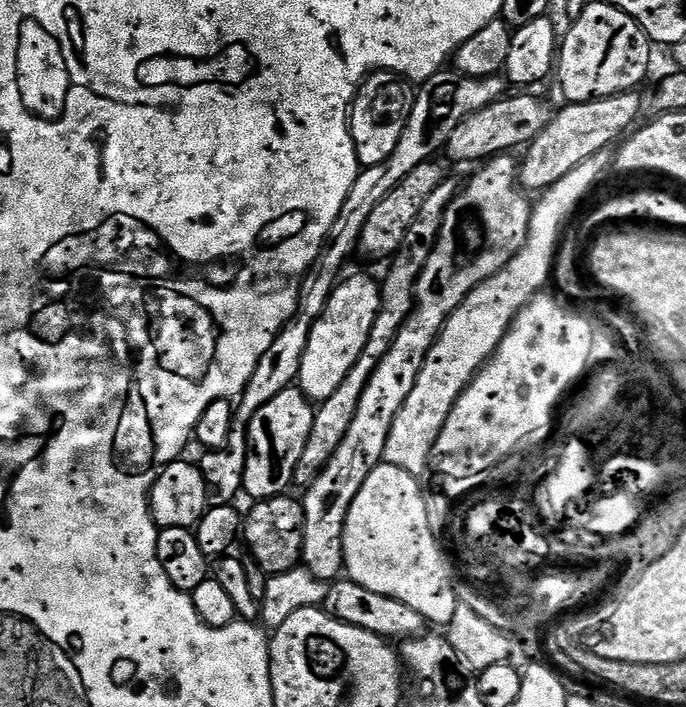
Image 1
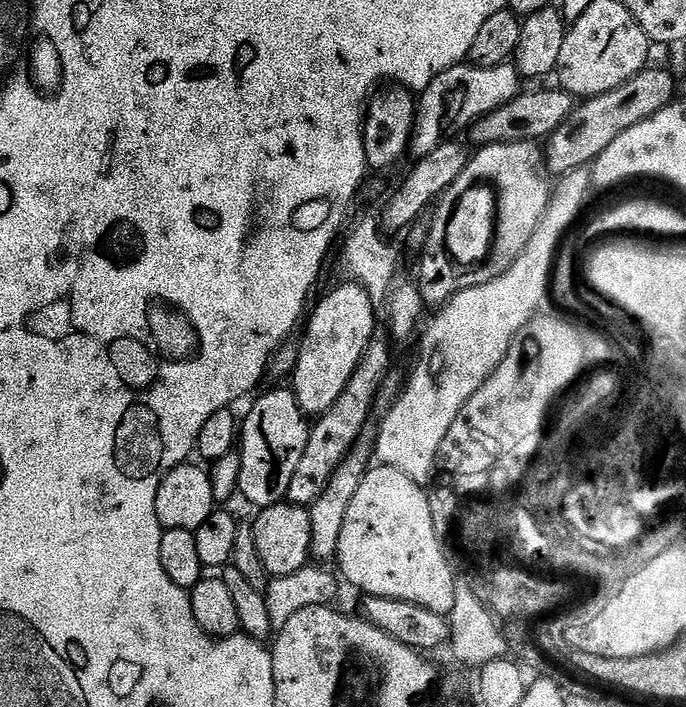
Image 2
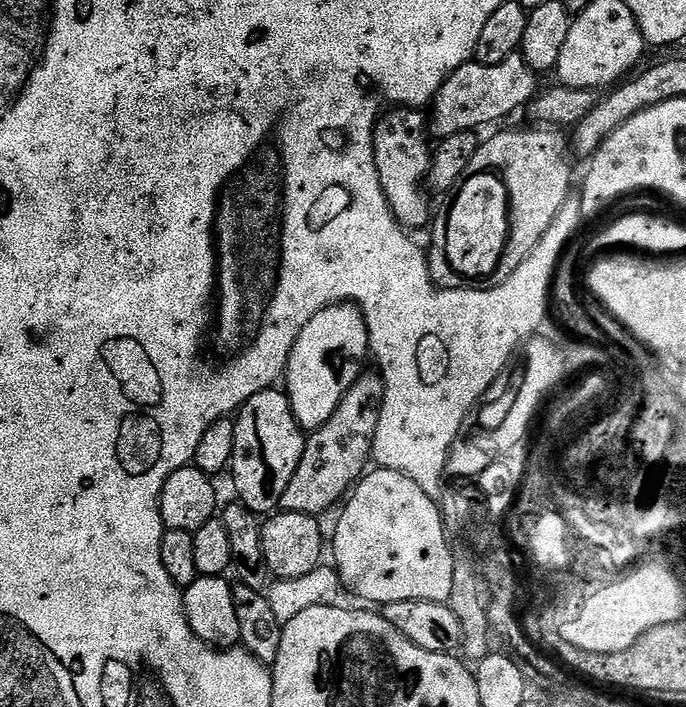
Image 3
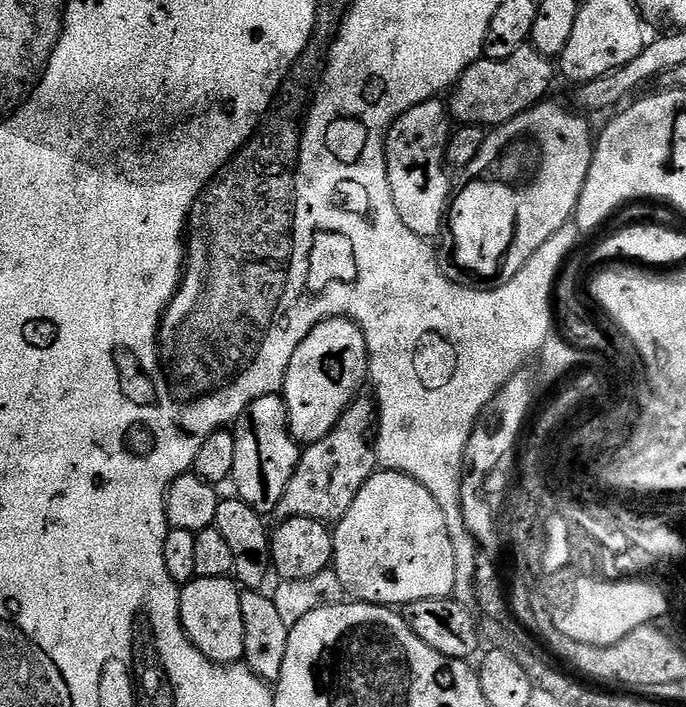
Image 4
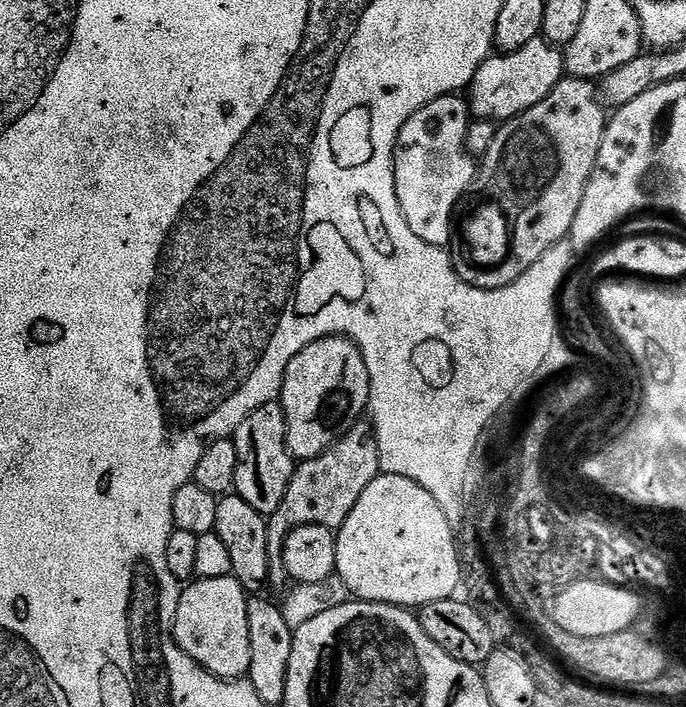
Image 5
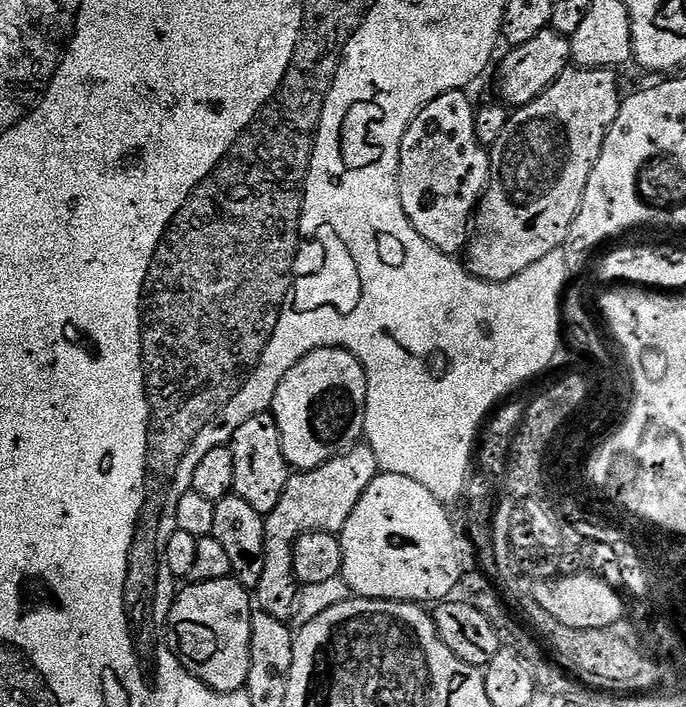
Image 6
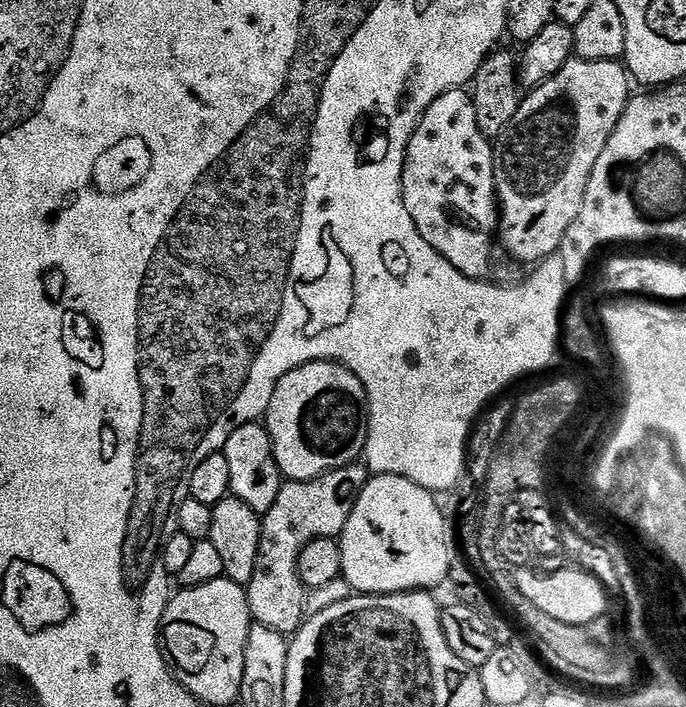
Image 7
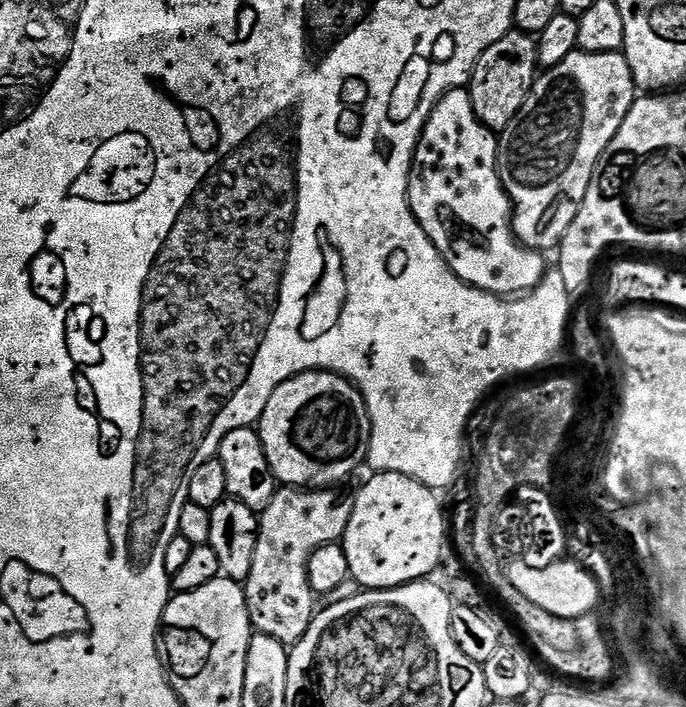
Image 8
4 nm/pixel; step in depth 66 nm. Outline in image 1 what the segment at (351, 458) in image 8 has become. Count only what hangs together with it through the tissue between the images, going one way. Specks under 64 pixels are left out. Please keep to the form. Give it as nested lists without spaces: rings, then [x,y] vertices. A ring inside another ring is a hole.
[[[348,276],[336,285],[324,307],[324,313],[314,322],[310,330],[310,342],[306,342],[306,354],[302,354],[302,366],[298,377],[298,386],[309,400],[319,402],[330,398],[334,390],[350,374],[350,366],[358,362],[366,338],[378,318],[380,309],[380,286],[377,277]]]

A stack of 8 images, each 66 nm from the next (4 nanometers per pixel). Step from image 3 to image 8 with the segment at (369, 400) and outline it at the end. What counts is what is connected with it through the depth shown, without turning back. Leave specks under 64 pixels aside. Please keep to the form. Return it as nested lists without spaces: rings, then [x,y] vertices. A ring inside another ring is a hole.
[[[284,486],[274,494],[270,506],[259,513],[258,546],[254,546],[250,574],[242,582],[250,622],[256,632],[270,634],[270,638],[291,646],[310,630],[314,615],[314,593],[308,577],[310,554],[327,544],[343,541],[356,501],[355,495],[346,489],[337,486],[305,490]]]

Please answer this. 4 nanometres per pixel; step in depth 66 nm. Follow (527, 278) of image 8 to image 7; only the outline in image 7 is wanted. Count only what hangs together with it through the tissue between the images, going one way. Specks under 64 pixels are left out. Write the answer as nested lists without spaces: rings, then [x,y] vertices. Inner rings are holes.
[[[455,88],[439,96],[418,122],[404,155],[402,190],[406,210],[410,210],[410,218],[414,218],[414,226],[418,226],[418,234],[422,234],[450,266],[472,280],[504,282],[509,279],[507,266],[496,264],[498,244],[494,237],[498,232],[498,201],[494,144],[482,134],[478,114],[474,114],[474,102],[464,88]]]

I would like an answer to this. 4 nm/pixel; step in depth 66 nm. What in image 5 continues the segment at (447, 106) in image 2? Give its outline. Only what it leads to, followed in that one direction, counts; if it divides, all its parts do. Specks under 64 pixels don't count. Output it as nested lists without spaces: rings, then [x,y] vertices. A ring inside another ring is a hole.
[[[541,38],[522,46],[517,52],[493,54],[484,60],[466,89],[466,103],[477,120],[512,120],[530,110],[530,106],[538,106],[538,102],[542,102],[565,76],[563,51]]]

